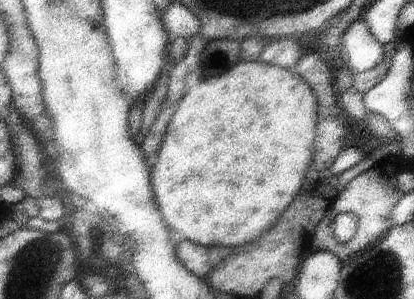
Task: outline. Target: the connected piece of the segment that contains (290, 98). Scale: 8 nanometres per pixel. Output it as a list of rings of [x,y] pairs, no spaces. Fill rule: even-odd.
[[[236,62],[228,72],[216,76],[216,78],[208,78],[202,80],[198,84],[192,84],[186,90],[186,96],[180,100],[180,106],[176,108],[164,142],[158,148],[158,156],[156,162],[152,164],[152,188],[154,188],[154,198],[156,204],[160,206],[162,218],[164,222],[176,230],[178,234],[182,234],[184,240],[190,240],[194,244],[200,244],[204,248],[210,246],[244,246],[244,244],[252,244],[256,240],[262,238],[262,234],[274,230],[274,226],[280,222],[280,216],[288,210],[288,206],[298,198],[298,194],[302,192],[302,186],[306,184],[306,174],[314,162],[314,142],[316,142],[316,126],[318,126],[318,102],[316,102],[316,94],[312,92],[312,86],[296,72],[290,72],[282,66],[270,66],[266,62]]]

